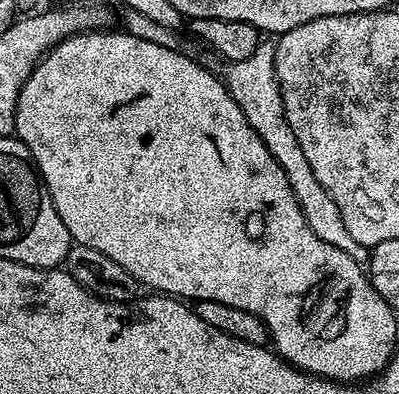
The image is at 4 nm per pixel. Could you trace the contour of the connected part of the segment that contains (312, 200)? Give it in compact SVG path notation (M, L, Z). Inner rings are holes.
M260 42L252 56L244 60L237 60L226 65L227 76L225 83L229 94L241 106L245 118L249 118L249 126L257 130L261 142L269 146L269 154L277 158L281 170L285 170L285 178L289 178L289 186L293 186L293 194L305 214L305 222L321 238L321 242L329 242L329 246L337 246L337 250L345 250L349 258L353 258L358 264L366 265L368 263L369 249L349 230L345 230L345 222L341 222L341 210L337 210L337 202L325 194L321 182L317 182L313 174L313 166L309 166L305 154L301 151L301 145L297 138L293 138L293 130L289 130L289 122L285 118L285 110L281 102L281 90L277 82L275 73L275 46L271 42Z

